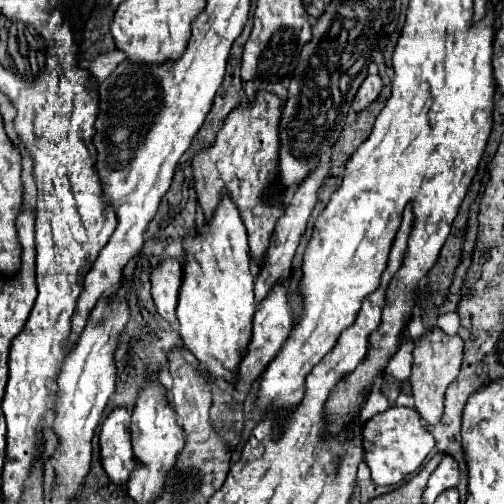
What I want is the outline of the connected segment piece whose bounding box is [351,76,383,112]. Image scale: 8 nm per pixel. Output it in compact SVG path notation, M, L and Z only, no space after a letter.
M367 76L365 82L361 84L361 88L359 88L359 92L357 92L351 108L353 108L355 112L365 110L373 100L377 100L381 88L383 88L383 84L381 84L381 78L379 78L379 76Z

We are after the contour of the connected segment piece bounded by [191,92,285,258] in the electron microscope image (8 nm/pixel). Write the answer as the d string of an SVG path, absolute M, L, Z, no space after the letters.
M259 92L255 96L253 102L247 102L245 106L237 106L231 110L231 114L225 118L223 126L219 128L215 142L203 150L197 152L191 160L193 166L193 176L195 176L195 192L197 192L197 200L205 212L205 218L209 218L219 202L221 190L229 190L233 202L237 204L243 224L247 228L249 234L249 248L251 248L251 256L253 258L263 258L263 252L269 246L269 238L271 232L279 220L279 216L283 214L283 196L275 196L273 200L263 200L265 196L269 196L271 186L273 186L273 178L277 178L277 158L279 158L279 118L281 118L281 100L275 94L269 92Z

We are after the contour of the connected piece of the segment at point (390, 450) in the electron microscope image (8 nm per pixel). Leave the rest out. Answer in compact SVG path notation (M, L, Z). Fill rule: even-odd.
M391 406L389 410L375 414L363 428L363 448L365 448L365 462L371 470L371 478L379 486L399 484L415 472L427 454L435 448L435 438L423 426L421 416L415 408L399 408Z

